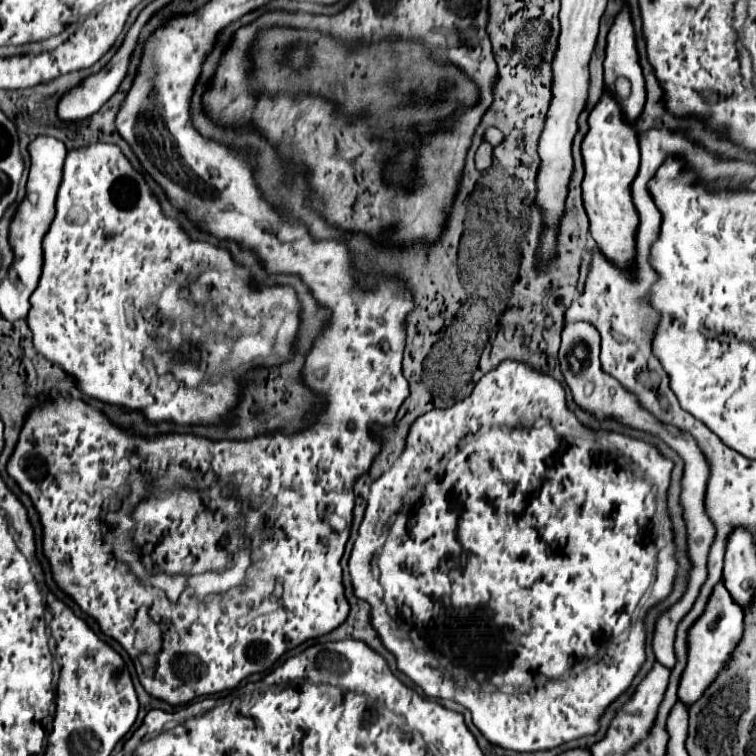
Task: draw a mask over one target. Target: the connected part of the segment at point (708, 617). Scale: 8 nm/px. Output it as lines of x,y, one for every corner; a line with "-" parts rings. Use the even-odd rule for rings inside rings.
719,580
707,600
705,612
701,614
701,618
693,622
693,626
687,632
687,666
681,674
677,690
679,700
683,704
693,704
697,698
701,698
707,686
717,678
723,664
731,658
731,652
741,642
741,634
743,634
743,610
727,592
723,580

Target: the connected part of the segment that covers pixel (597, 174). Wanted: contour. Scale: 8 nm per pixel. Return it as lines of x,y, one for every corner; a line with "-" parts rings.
609,92
603,94
601,102
589,116
589,132
581,144
581,150
585,160
583,202
591,224
591,238
595,240
597,248
601,248
601,252
613,260
613,264
621,264
621,268
625,268
625,264
633,260
633,240
639,224
629,188
637,176
641,154
637,152
635,128
625,122
621,106

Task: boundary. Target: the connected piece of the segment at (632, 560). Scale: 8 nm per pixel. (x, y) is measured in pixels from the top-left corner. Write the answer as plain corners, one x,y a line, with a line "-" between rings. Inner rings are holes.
505,360
505,362
501,362
501,366
497,366
495,370
491,370
489,374
485,374
479,382
477,382
477,386
475,386
475,390
471,392
471,396
469,398
465,398
465,400
461,400
461,402
457,402
455,406
451,406
451,408
447,408
447,410
431,410
431,412
427,412
427,414
423,414
423,416
419,416
417,420
415,420
415,424
411,426
411,430
409,430
409,436
407,436
407,446
405,446
405,450
403,450
403,454
399,456
399,460
393,464
393,468
387,472
387,474
383,474
375,483
373,483
370,487
368,496
366,498
366,509
364,513
364,518
360,524
358,530
358,538
356,539
353,549
348,561
348,568
351,577
351,583
353,588
355,588
355,594
359,596
359,598
363,598
363,600
367,600
369,604
371,604
371,623
373,627
377,630
379,637
383,645
395,656
397,666
399,666
399,670
401,672
405,672
417,686
421,686
423,688
423,692
427,694
427,696
431,696
431,698
445,698
445,700
455,700
455,702
459,702
459,704
463,704
465,708
469,708
471,710
471,714
473,714
473,724
481,730
481,734
491,742
491,744
497,744
497,746
501,746
501,748
509,748
509,750
517,750
517,752
535,752
535,750
551,750
551,748
557,748
559,744
563,744
563,742
569,742
569,740
575,740
575,738
581,738
581,736
587,736
587,734
595,734
597,732
597,728
599,728
599,716
603,714
603,710
621,694
621,692
625,692
627,688
629,688
629,684
631,684
631,680
635,678
635,674
639,672
639,668
641,668
641,664
645,662
645,644
643,644
643,640
641,638
645,638
645,626
643,619
645,617
646,612
656,605
657,603
663,601
668,597
669,594
665,594
663,598
661,598
661,570
665,570
667,566
665,564
675,564
675,576
673,576
673,585
675,578
677,576
678,562
675,557
676,545
674,543
674,533
672,529
672,522
668,515
667,510
667,501
665,504
657,504
657,488
655,488
655,484
653,482
649,482
649,476
645,476
633,462
637,462
637,458
639,458
639,462
641,462
641,458
645,458
645,460
651,460
651,470
659,470
659,462
669,462
667,458
663,458
653,446
649,446
649,444
643,444
643,442
639,442
639,440
633,440
633,438
627,438
627,436
617,433
617,432
607,432
607,431
597,431
587,430
587,428
583,428
579,422
577,422
577,418
575,418
575,414
565,406
565,390
563,390
563,386
557,382
557,380
553,380
553,378
549,378
547,374
541,374
541,372
537,372
537,370
533,370
531,366
527,366
527,364
521,364
521,362
511,362
511,360
-
537,420
547,420
547,426
541,426
541,428
533,428
533,424
537,422
-
399,512
399,516
397,516
397,520
393,522
393,526
389,528
389,536
387,536
387,542
385,542
385,546
383,546
383,550
379,552
379,556
377,556
377,564
379,564
379,568
374,564
371,566
371,563
374,561
377,554
377,544
372,544
372,538
378,538
382,535
385,524
388,520
-
397,618
397,622
399,622
399,630
393,630
393,620
-
525,682
535,682
537,686
535,688
527,688
525,692
519,692
519,694
505,694
505,692
501,692
499,690
499,686
503,686
503,684
513,684
513,686
523,686

